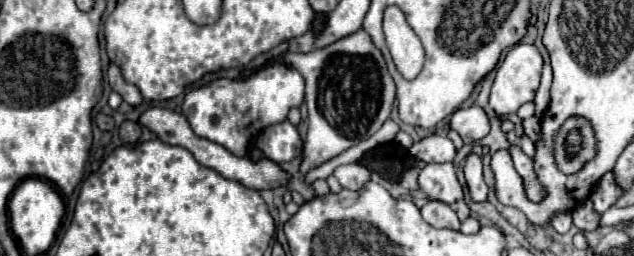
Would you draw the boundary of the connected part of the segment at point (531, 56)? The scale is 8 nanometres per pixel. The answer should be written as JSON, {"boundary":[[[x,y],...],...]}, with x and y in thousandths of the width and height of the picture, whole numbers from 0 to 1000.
{"boundary":[[[814,172],[811,188],[801,195],[795,242],[785,258],[782,273],[782,305],[776,328],[776,359],[773,359],[773,414],[779,422],[779,438],[785,453],[792,445],[808,445],[814,438],[826,398],[842,391],[842,367],[852,336],[852,297],[855,297],[855,219],[849,203],[845,180],[839,172]]]}

